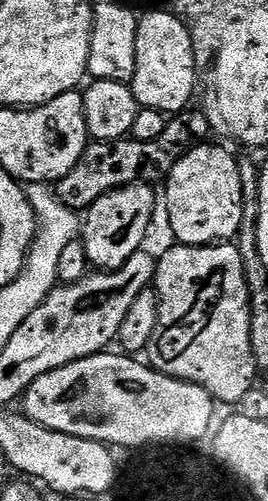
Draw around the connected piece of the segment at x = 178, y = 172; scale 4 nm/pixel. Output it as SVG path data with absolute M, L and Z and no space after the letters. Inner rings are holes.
M205 144L194 148L168 173L168 226L175 241L182 246L211 246L224 244L239 235L244 225L244 189L237 155L232 155L224 146Z

